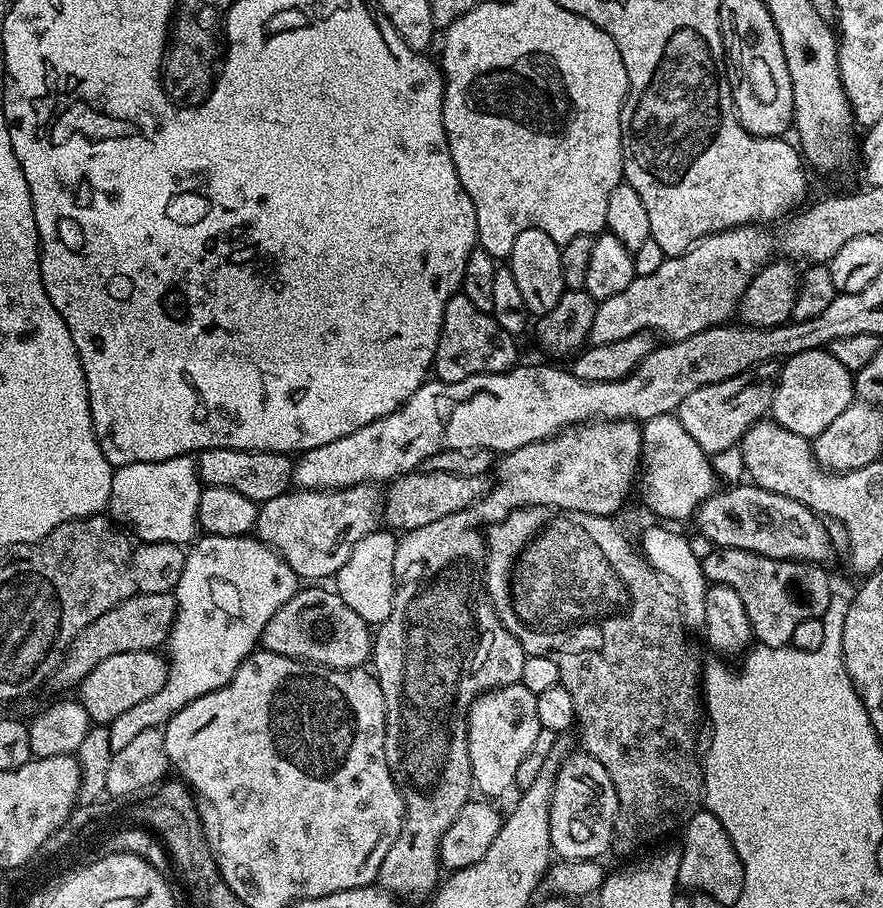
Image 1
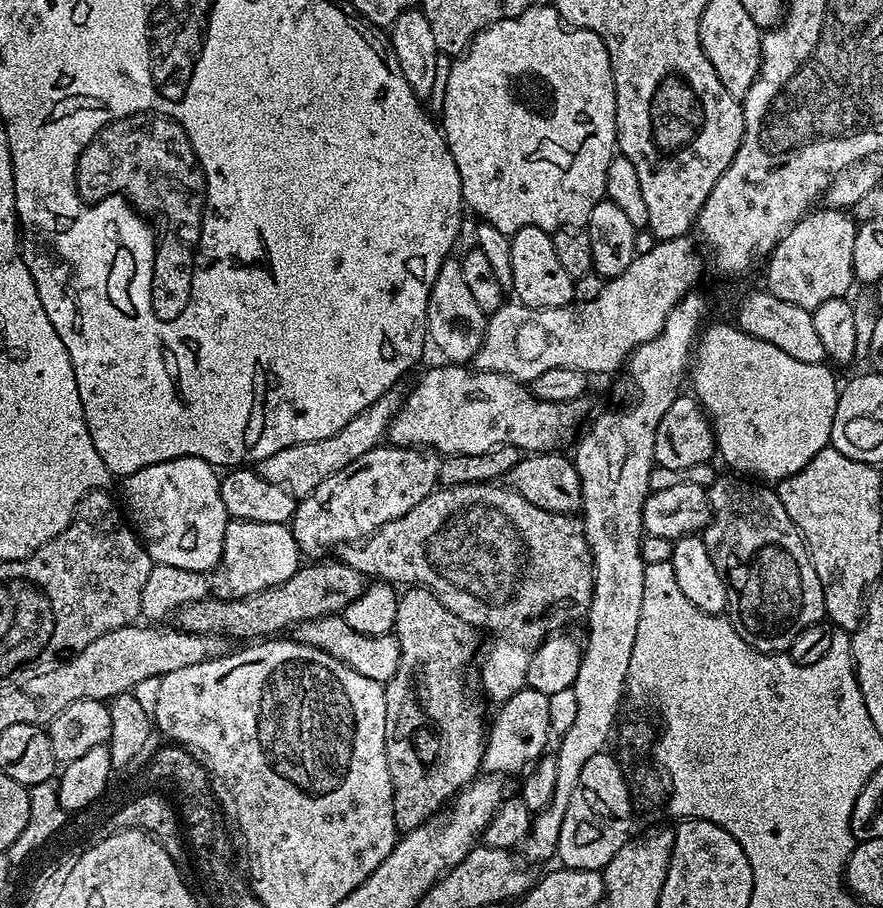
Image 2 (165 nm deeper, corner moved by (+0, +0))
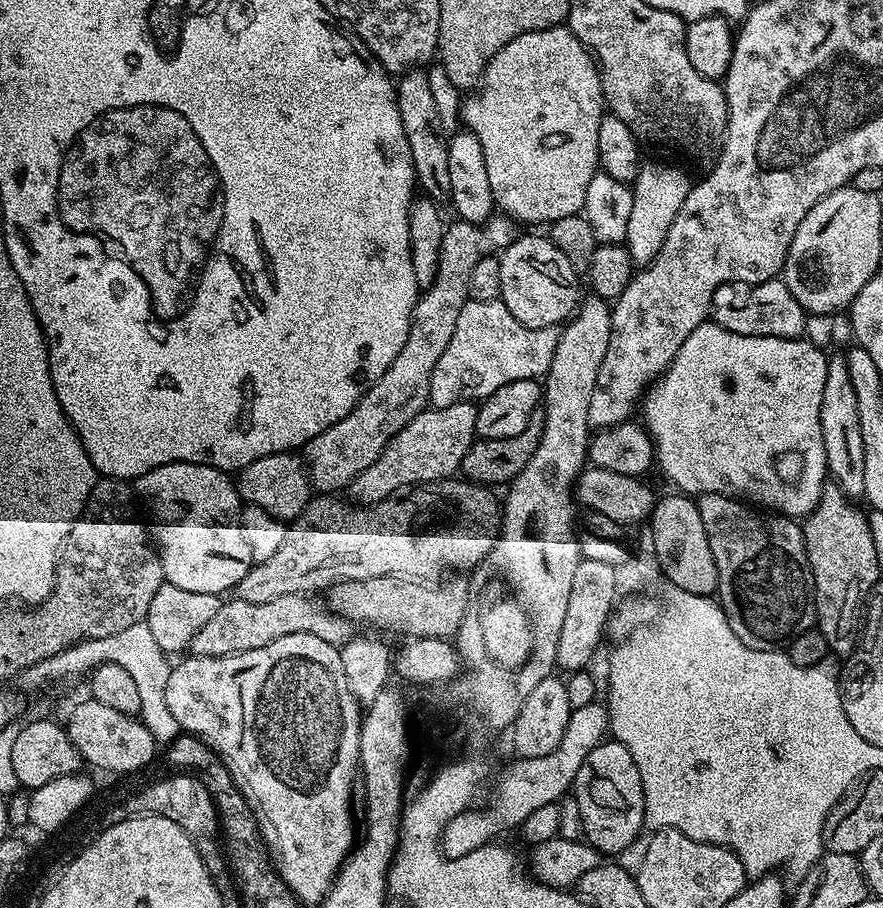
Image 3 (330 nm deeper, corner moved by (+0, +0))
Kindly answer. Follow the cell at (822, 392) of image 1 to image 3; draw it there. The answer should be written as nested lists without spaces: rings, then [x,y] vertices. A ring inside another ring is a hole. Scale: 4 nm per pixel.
[[[705,322],[682,342],[682,350],[670,362],[670,366],[660,375],[659,380],[645,391],[642,397],[642,412],[644,408],[643,427],[652,438],[654,445],[654,460],[674,483],[681,493],[693,498],[699,498],[706,494],[722,494],[723,496],[735,496],[751,502],[764,510],[789,518],[807,518],[815,510],[820,501],[820,495],[826,487],[826,450],[822,442],[822,390],[826,390],[826,370],[829,357],[825,349],[811,344],[806,338],[774,338],[773,336],[747,336],[736,334],[726,330],[722,326],[711,322]]]

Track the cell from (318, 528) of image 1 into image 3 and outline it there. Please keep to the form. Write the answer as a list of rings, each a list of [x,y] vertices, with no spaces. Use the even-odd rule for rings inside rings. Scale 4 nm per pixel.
[[[461,402],[445,408],[429,407],[418,413],[406,427],[398,430],[398,434],[385,446],[380,457],[370,466],[366,466],[366,470],[362,470],[362,474],[358,474],[358,478],[352,480],[346,489],[347,495],[352,495],[353,497],[349,497],[357,505],[371,506],[379,504],[382,500],[395,497],[401,490],[455,477],[466,450],[472,445],[476,436],[476,410],[477,405],[475,403]]]

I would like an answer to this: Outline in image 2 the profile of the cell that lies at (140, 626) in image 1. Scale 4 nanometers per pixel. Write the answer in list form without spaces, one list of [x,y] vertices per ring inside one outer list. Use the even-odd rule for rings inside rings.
[[[339,559],[331,560],[305,563],[290,578],[286,578],[286,582],[253,596],[244,596],[241,600],[209,598],[187,604],[175,613],[175,623],[180,631],[194,634],[272,638],[283,633],[280,632],[283,628],[292,630],[297,624],[307,620],[343,613],[344,608],[354,603],[364,592],[366,578],[349,564]]]

